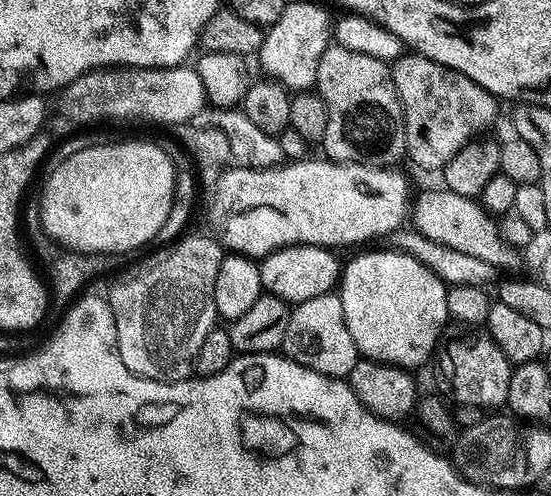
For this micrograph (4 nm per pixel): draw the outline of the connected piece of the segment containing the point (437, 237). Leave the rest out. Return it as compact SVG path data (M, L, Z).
M446 187L431 189L413 201L413 227L425 239L433 239L437 243L445 243L445 247L453 247L465 255L477 255L477 259L485 259L496 267L511 265L517 257L516 250L506 245L499 234L496 218L488 213L474 197L457 195Z

